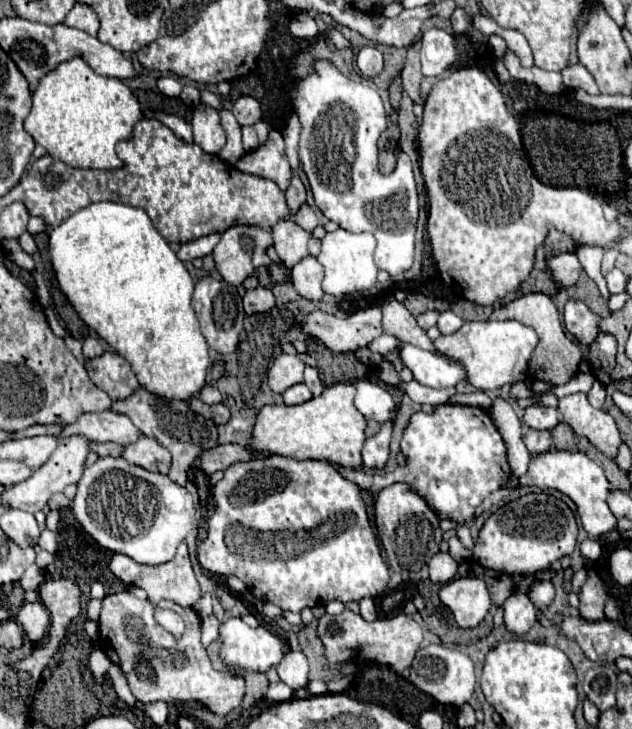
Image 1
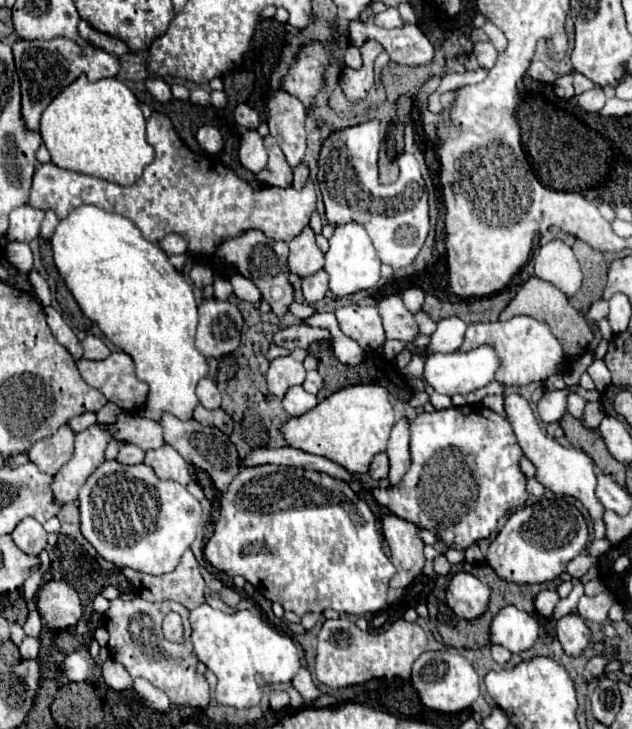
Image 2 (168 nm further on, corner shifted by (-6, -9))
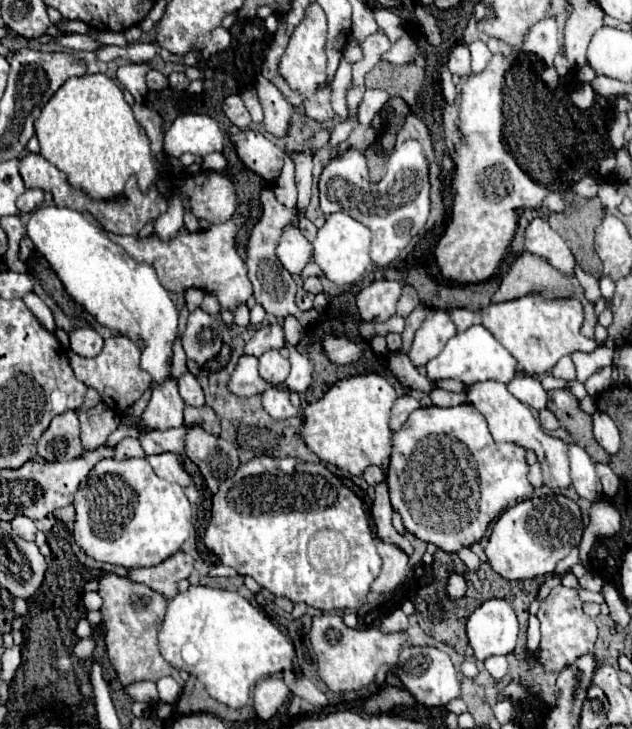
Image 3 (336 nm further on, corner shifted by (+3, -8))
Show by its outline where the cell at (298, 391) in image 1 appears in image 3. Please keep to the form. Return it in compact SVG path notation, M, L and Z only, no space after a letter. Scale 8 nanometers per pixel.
M274 388L262 392L262 408L276 420L298 416L296 408L288 400L288 394L282 390L274 390Z

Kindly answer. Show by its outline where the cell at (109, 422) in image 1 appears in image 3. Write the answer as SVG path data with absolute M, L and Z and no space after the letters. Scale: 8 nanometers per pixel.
M180 426L180 428L170 428L170 430L150 430L148 434L144 434L140 438L140 444L146 452L146 456L152 454L164 454L164 452L172 452L172 454L184 454L184 436L188 432L188 426Z

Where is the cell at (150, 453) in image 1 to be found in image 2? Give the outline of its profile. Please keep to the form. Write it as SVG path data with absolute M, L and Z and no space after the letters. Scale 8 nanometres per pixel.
M163 445L159 449L147 451L143 463L149 465L159 479L177 481L179 485L187 485L191 481L189 465L171 445Z

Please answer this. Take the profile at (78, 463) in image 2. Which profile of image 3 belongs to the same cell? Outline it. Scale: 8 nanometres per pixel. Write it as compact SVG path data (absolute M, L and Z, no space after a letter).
M104 402L96 404L94 408L80 410L80 424L82 424L82 446L84 448L98 448L106 444L106 438L118 428L120 418L110 410Z

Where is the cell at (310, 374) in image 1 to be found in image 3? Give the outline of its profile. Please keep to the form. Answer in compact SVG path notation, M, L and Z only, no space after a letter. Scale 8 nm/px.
M288 346L288 350L290 350L290 366L292 366L292 370L290 370L288 378L286 378L286 384L288 384L288 388L304 394L308 390L310 382L312 382L312 364L294 346Z

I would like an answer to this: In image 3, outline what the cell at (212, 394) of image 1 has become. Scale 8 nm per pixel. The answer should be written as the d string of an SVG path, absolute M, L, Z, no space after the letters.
M182 374L178 378L178 392L182 396L182 400L190 406L204 406L204 392L196 380L196 376L192 374Z

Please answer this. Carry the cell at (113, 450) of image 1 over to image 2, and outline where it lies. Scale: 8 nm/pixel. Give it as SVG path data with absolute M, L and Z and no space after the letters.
M123 445L119 449L117 461L123 463L123 465L137 465L137 463L143 463L143 457L145 457L145 451L141 451L139 447L135 447L135 445Z

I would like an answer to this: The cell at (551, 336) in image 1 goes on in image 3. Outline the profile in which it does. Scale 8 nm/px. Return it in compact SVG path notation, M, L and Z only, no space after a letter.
M522 252L514 264L510 266L510 270L504 274L500 288L496 290L496 294L492 296L492 302L500 302L500 300L514 300L516 296L524 296L524 292L544 292L544 296L568 296L568 292L572 292L572 296L578 296L582 300L584 306L584 324L582 324L582 334L594 334L594 326L596 326L596 314L594 314L594 304L584 296L584 288L580 286L580 282L576 280L576 276L568 276L558 272L546 258L536 256L532 252Z

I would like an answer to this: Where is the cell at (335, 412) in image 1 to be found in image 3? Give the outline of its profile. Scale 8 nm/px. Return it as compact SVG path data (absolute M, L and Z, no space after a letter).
M380 374L350 376L336 382L318 402L306 406L302 438L320 460L360 476L368 466L382 466L392 454L390 408L396 402L394 386Z

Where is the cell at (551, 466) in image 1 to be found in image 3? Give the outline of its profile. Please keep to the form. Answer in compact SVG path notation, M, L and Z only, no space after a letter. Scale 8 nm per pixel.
M486 380L486 382L474 382L474 384L466 384L466 400L468 404L472 404L478 412L484 414L488 426L490 426L490 434L496 442L514 442L514 444L524 444L526 450L534 450L540 464L542 464L542 474L544 474L544 484L548 488L568 488L570 476L568 476L568 456L564 452L566 442L562 442L560 438L550 436L548 432L542 430L542 426L538 424L538 420L532 416L530 408L526 404L522 404L516 396L512 396L506 388L506 384L502 382L494 382L494 380Z

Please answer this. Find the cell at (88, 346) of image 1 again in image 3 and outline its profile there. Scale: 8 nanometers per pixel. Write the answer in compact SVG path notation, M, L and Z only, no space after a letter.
M78 328L70 332L70 350L84 358L98 356L102 352L102 346L104 346L102 336L92 328Z

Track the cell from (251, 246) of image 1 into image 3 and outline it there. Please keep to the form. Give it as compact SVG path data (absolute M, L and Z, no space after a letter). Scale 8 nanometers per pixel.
M264 188L262 194L260 194L260 202L262 202L262 208L264 208L264 214L260 218L260 222L254 226L252 234L250 234L250 240L248 240L248 258L246 258L246 266L248 266L248 278L254 286L254 298L258 304L264 306L264 310L276 318L284 318L288 314L296 316L300 320L300 324L312 324L320 318L320 314L316 310L310 310L310 312L302 312L296 308L294 304L294 294L296 294L296 282L292 280L290 272L280 264L280 260L276 258L274 254L274 248L278 246L278 240L280 240L280 234L282 234L282 228L284 224L288 224L294 214L298 212L298 208L286 208L284 204L280 204L274 196L272 190Z

